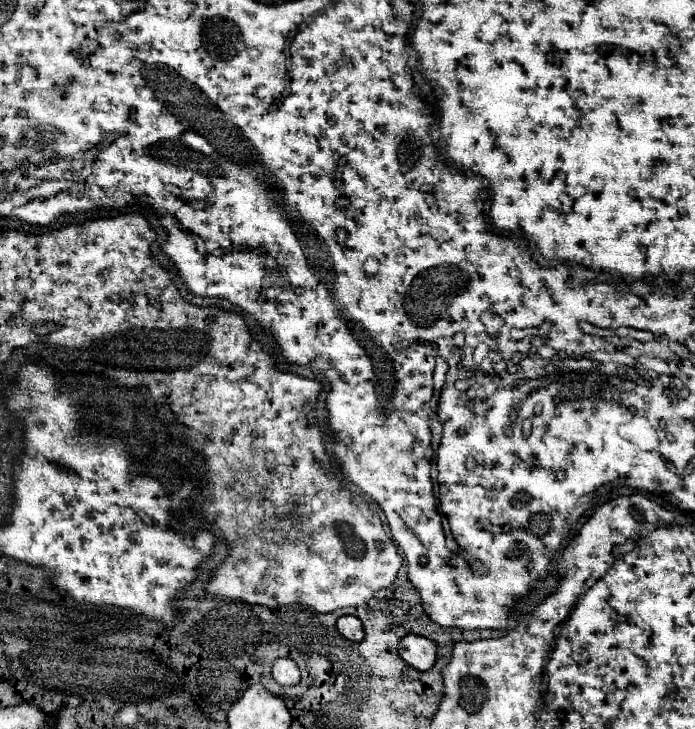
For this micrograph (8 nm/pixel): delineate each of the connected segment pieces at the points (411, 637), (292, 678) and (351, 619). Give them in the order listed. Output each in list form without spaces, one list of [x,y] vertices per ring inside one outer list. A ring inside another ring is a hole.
[[[408,634],[398,642],[398,654],[402,656],[402,660],[420,670],[426,672],[434,666],[436,660],[436,644],[424,636],[416,636],[416,634]]]
[[[278,658],[272,666],[272,678],[280,686],[294,686],[300,682],[300,670],[294,660],[290,658]]]
[[[342,616],[342,618],[338,620],[336,628],[338,628],[338,632],[340,632],[344,638],[348,638],[348,640],[352,640],[352,642],[362,642],[362,640],[364,640],[362,622],[360,622],[360,618],[356,618],[356,616]]]

